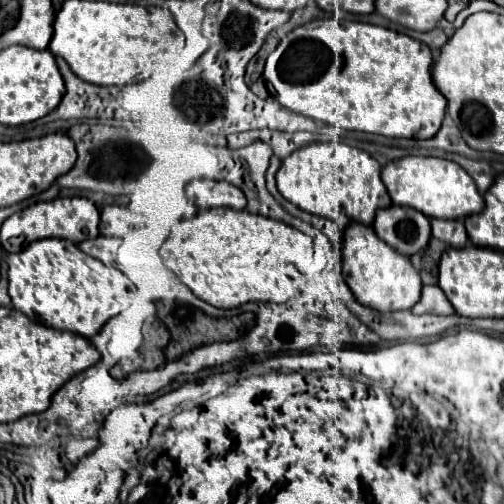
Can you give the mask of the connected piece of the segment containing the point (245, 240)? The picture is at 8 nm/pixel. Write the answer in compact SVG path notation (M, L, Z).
M221 207L175 225L159 255L199 299L231 309L249 301L289 301L305 283L307 265L313 261L313 241L281 221Z

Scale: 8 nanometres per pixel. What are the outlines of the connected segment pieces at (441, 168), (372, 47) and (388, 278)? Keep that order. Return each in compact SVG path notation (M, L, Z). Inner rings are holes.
M403 157L391 161L381 171L381 181L385 183L393 205L413 207L427 217L435 219L465 219L471 213L483 211L483 197L479 195L475 183L467 175L467 171L447 159L437 157Z
M331 17L315 19L287 33L277 49L267 57L263 77L273 89L275 99L299 115L349 131L397 139L431 139L439 131L447 107L447 99L433 85L431 65L431 51L421 41L379 25L357 21L343 21L341 25L341 21Z
M351 223L343 233L343 277L361 305L375 311L411 309L421 297L421 277L411 261L381 241L375 231L361 223Z

